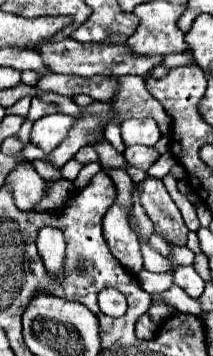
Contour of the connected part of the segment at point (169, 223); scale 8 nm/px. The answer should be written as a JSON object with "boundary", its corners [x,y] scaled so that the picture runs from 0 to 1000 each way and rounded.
{"boundary":[[[685,497],[676,508],[648,514],[657,531],[657,570],[685,587],[695,610],[723,626],[723,643],[779,666],[798,688],[873,688],[883,643],[864,632],[864,615],[798,559],[761,503],[732,497]]]}

